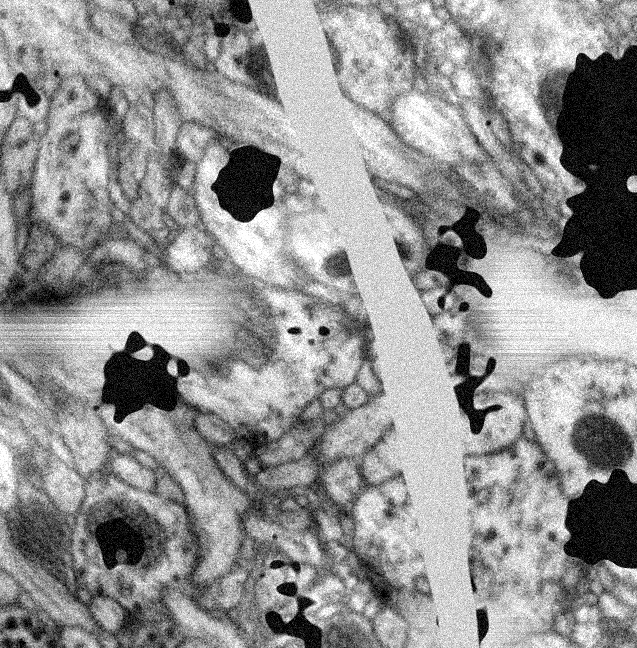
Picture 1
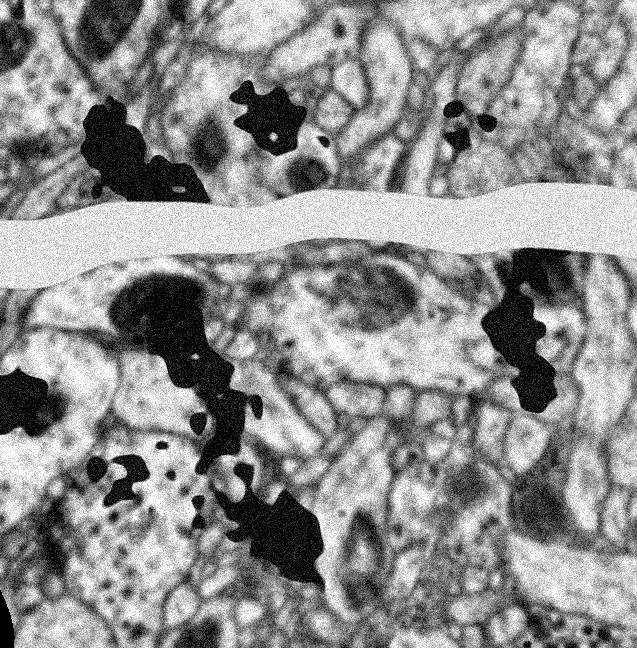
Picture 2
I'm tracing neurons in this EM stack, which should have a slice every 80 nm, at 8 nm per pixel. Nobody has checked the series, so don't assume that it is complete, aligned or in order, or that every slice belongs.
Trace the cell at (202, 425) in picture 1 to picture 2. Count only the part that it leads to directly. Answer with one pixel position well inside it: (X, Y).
(366, 401)

